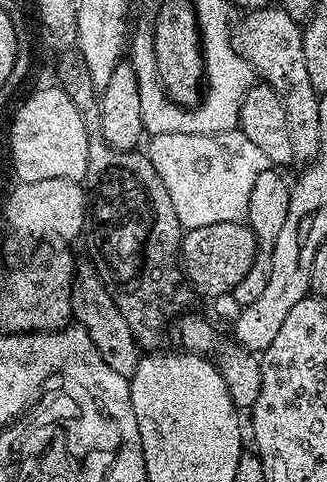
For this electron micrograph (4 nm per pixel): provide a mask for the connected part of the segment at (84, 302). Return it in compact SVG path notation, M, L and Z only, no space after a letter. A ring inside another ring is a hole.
M78 262L75 267L75 319L84 327L91 341L95 341L99 357L107 361L110 369L115 369L115 373L126 377L131 377L135 373L143 358L142 348L137 346L131 333L131 325L127 325L123 313L119 313L119 305L115 305L111 293L107 293L101 276L97 274L96 266L92 262Z

